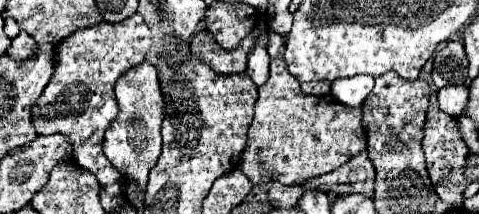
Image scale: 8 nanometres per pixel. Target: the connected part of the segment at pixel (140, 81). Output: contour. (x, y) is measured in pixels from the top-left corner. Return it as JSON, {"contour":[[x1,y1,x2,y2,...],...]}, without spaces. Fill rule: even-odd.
{"contour":[[142,61,138,67,132,67,124,77,116,81,116,99,118,99,118,115,112,119,106,137,104,137,104,155,110,163,134,179,138,187,146,187,148,173,156,165,162,149,160,123,162,123,162,99,160,99,160,83,156,75,156,67,148,61]]}

